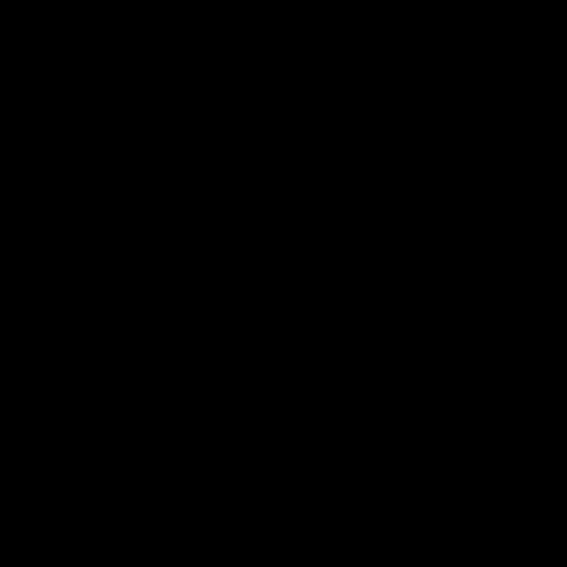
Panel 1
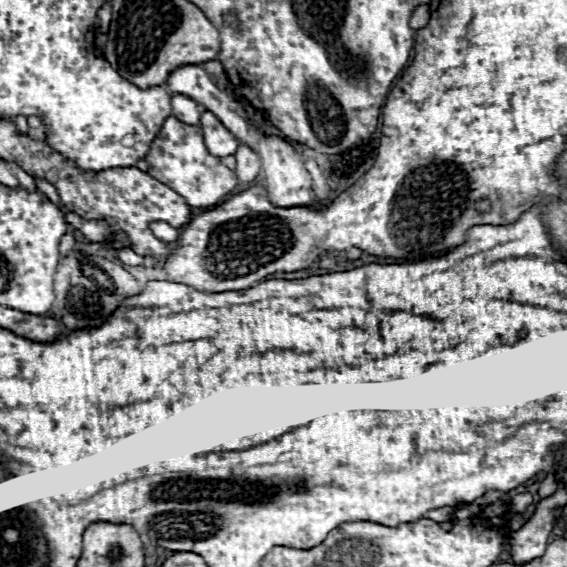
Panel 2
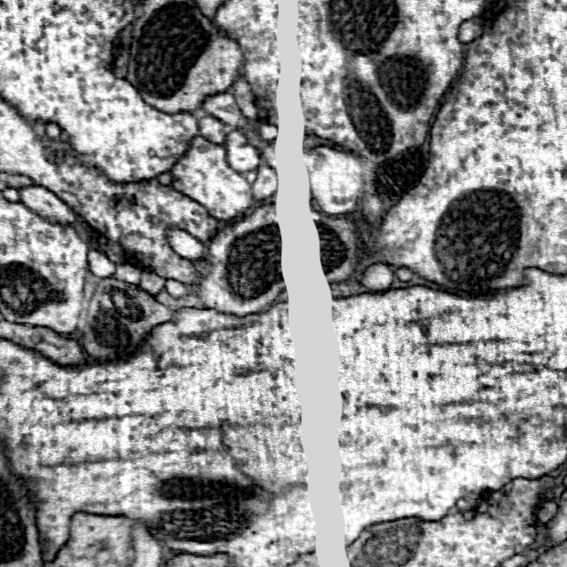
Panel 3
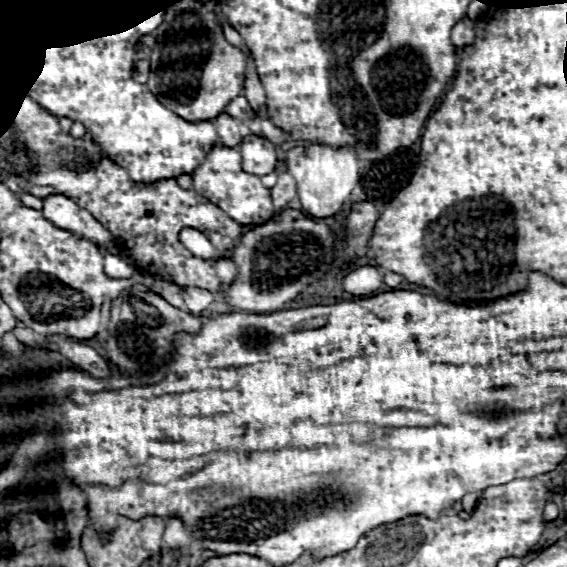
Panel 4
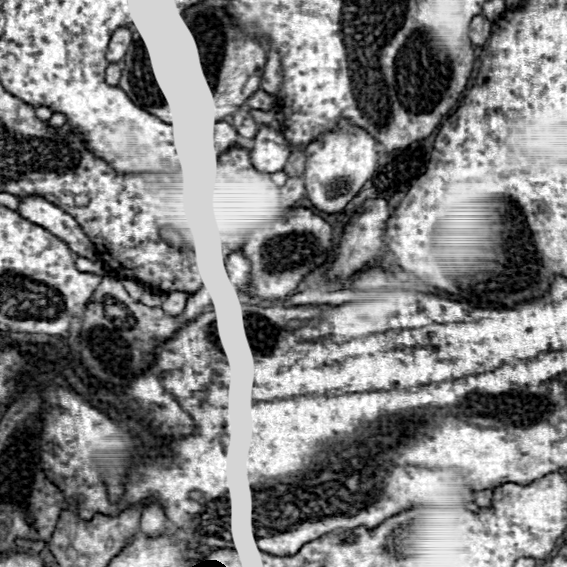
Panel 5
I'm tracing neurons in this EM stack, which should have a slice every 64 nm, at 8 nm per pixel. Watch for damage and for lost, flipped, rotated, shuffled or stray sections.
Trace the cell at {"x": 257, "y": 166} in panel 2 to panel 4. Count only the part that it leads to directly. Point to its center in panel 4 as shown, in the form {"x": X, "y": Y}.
{"x": 284, "y": 192}

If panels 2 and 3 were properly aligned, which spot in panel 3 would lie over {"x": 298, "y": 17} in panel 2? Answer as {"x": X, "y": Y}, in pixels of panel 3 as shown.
{"x": 348, "y": 34}

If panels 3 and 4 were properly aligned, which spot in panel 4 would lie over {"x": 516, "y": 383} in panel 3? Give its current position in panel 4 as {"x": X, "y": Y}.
{"x": 515, "y": 383}

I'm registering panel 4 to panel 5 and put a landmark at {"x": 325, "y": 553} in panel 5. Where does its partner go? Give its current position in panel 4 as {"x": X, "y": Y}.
{"x": 323, "y": 557}

